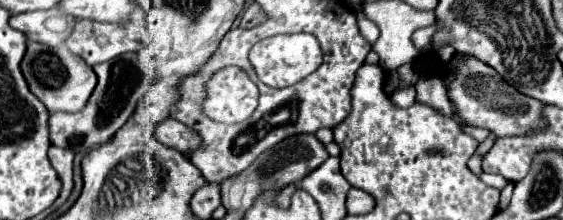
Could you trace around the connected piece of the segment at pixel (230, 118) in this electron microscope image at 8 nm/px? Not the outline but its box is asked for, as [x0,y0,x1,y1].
[204,67,258,123]

